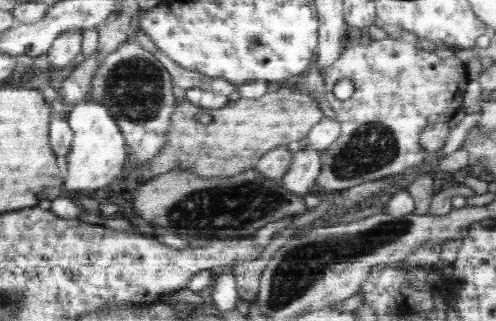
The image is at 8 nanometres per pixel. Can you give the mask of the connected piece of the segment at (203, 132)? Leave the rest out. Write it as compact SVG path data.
M295 87L270 89L258 99L230 101L212 113L212 121L208 125L196 121L196 115L206 113L206 108L187 100L177 100L177 103L172 113L172 129L166 131L166 143L156 157L138 169L140 172L136 179L139 182L149 182L160 174L184 169L194 171L200 177L235 176L254 168L257 161L276 146L294 146L304 140L310 129L325 117L316 97Z

